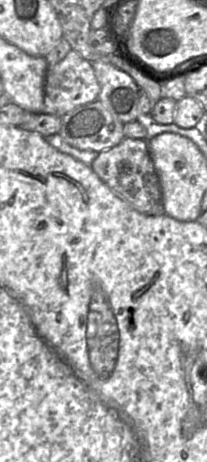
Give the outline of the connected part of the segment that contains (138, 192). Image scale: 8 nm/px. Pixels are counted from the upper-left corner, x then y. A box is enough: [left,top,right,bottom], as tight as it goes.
[90,137,165,216]

